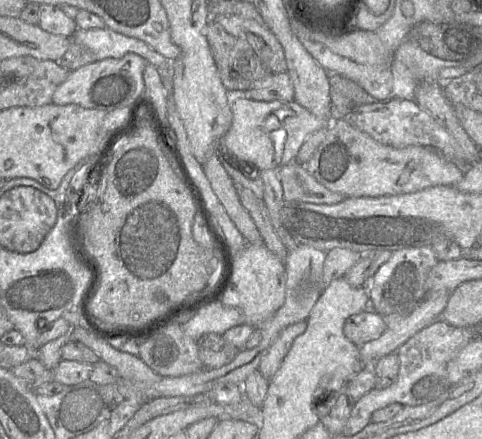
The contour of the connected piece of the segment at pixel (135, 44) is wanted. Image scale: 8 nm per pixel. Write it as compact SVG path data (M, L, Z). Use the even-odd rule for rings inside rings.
M105 27L102 29L77 28L71 36L71 41L91 50L97 60L120 58L130 52L138 54L158 69L162 81L163 78L172 79L172 60L167 59L140 39Z

